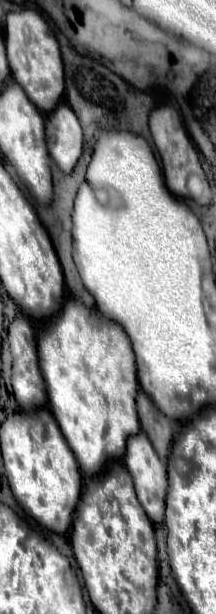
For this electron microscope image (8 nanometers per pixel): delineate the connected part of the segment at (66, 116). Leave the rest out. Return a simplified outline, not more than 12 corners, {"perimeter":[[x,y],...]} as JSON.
{"perimeter":[[68,104],[46,118],[52,160],[66,174],[84,150],[82,126]]}

